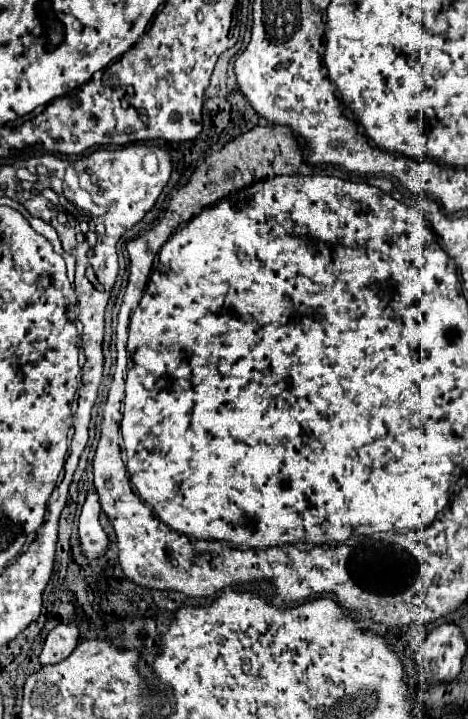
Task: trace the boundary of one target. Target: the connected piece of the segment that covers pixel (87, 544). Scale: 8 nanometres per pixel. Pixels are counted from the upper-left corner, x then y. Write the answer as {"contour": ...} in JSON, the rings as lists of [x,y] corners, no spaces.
{"contour":[[[89,493],[79,517],[79,547],[81,553],[91,561],[103,557],[109,549],[109,537],[99,523],[99,513],[99,497],[95,493]]]}

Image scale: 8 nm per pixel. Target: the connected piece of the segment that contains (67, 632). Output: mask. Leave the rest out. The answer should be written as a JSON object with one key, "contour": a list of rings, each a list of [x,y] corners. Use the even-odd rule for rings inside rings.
{"contour":[[[57,625],[45,639],[43,651],[39,655],[41,665],[55,665],[69,657],[69,653],[77,647],[79,631],[75,625]]]}

